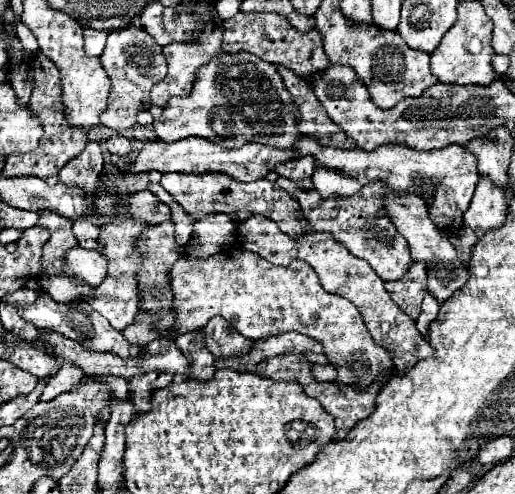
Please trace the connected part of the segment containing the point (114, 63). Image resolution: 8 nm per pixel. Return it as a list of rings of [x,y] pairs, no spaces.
[[[127,28],[127,30],[117,30],[107,36],[107,46],[103,50],[103,56],[99,58],[109,80],[111,80],[111,90],[109,90],[109,102],[107,110],[101,114],[101,124],[111,128],[111,130],[127,130],[135,126],[135,116],[141,110],[149,108],[149,90],[153,84],[163,80],[167,74],[167,64],[161,48],[151,40],[151,36],[143,30]]]

